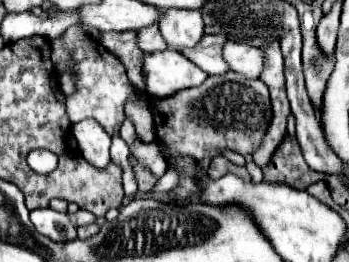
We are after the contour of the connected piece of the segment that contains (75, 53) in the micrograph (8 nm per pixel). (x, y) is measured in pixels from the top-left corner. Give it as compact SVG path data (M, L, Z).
M68 27L62 37L52 39L52 63L58 73L64 73L66 69L72 71L76 91L66 97L66 112L71 124L92 117L96 119L110 135L114 135L122 121L124 121L124 103L128 101L128 95L132 95L132 85L128 83L126 71L122 61L110 53L106 47L102 47L92 35L86 35L82 27Z

